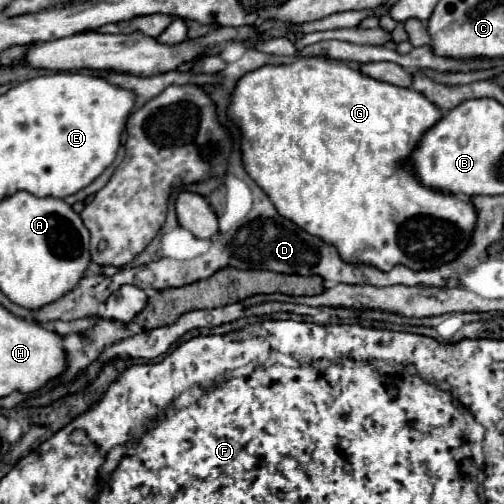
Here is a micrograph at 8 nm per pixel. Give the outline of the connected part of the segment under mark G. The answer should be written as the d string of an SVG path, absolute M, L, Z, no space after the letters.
M309 56L309 58L297 58L289 64L267 64L257 70L247 72L237 80L235 90L229 96L229 108L227 108L229 120L237 124L241 130L241 156L243 156L243 166L247 174L265 190L265 194L271 198L275 204L277 212L303 230L307 230L313 236L323 238L327 244L337 246L341 258L345 262L353 264L373 264L379 270L391 270L395 264L405 264L413 270L423 270L423 268L435 268L445 262L451 262L457 258L457 254L465 248L465 244L471 240L475 222L477 222L477 210L467 198L453 196L453 194L443 194L431 188L425 188L419 184L415 178L413 170L405 164L407 156L411 156L413 148L417 146L417 140L421 140L421 132L425 128L431 128L439 118L441 112L431 104L421 92L415 92L413 88L399 88L389 82L381 82L375 78L365 76L357 66L343 64L343 62L331 62L327 56Z

